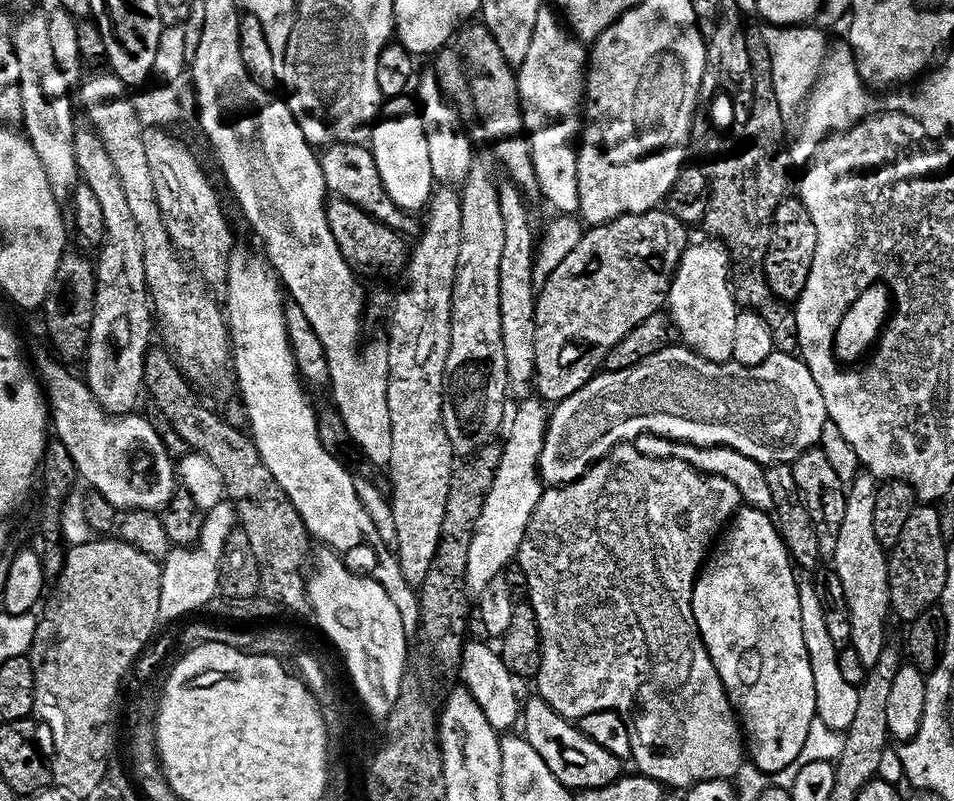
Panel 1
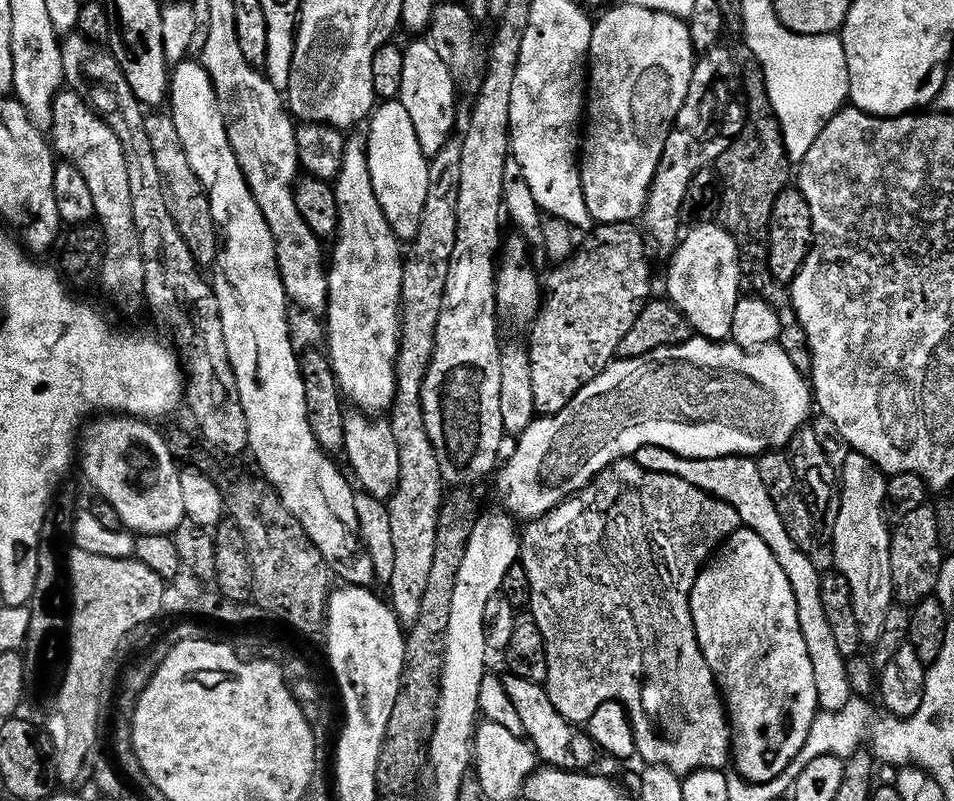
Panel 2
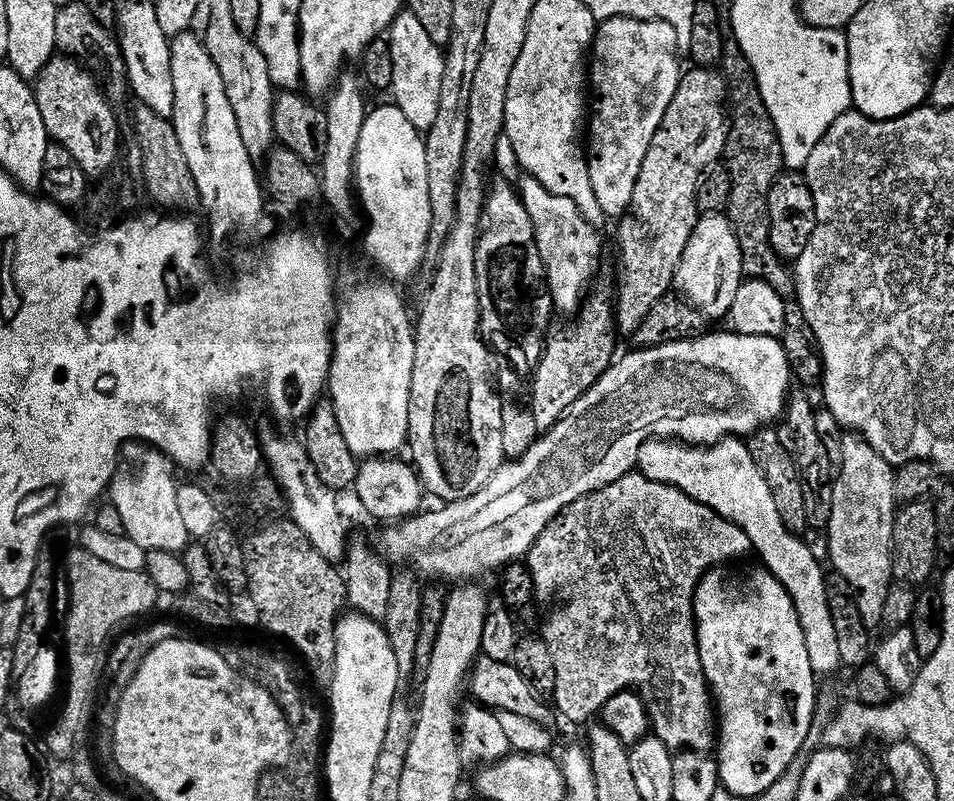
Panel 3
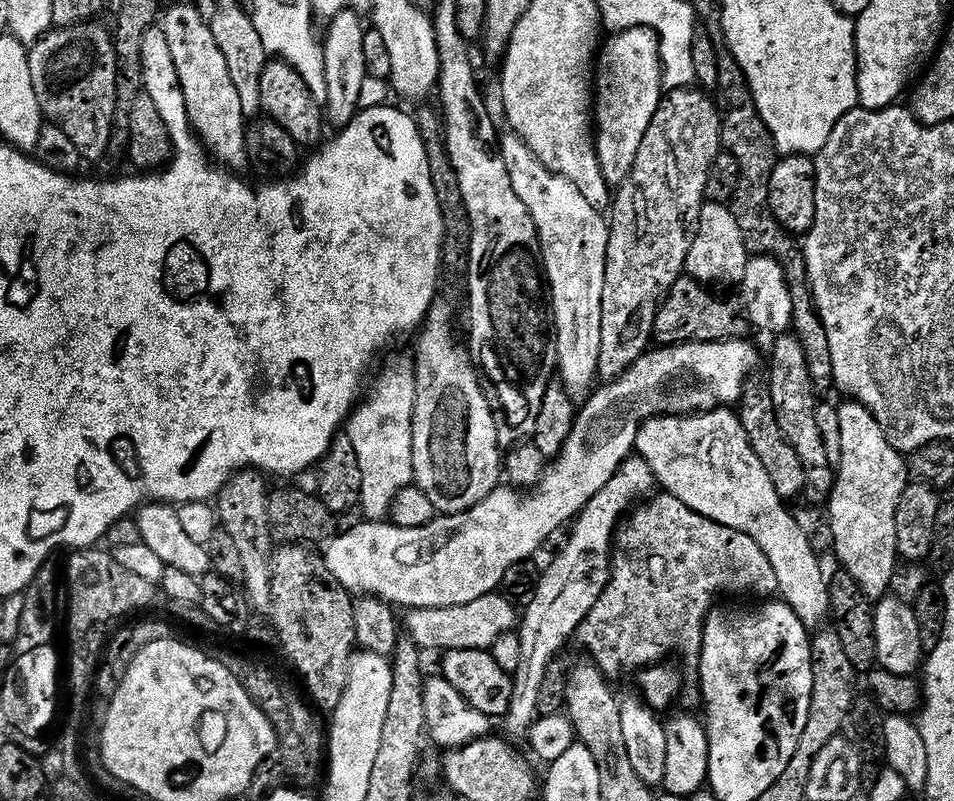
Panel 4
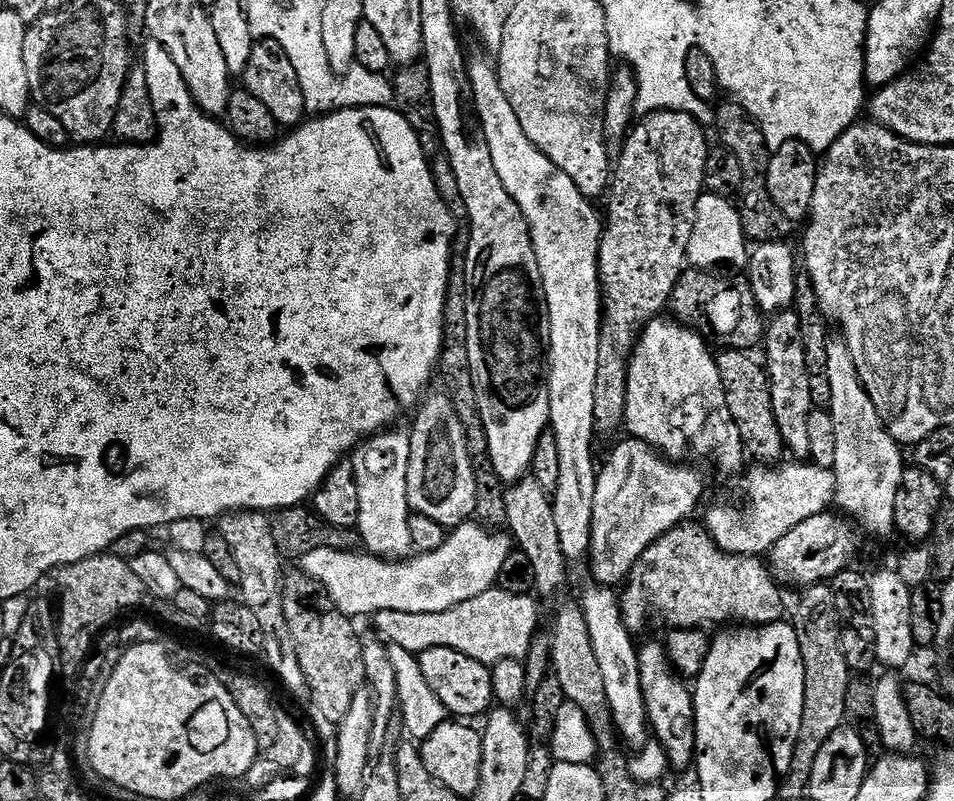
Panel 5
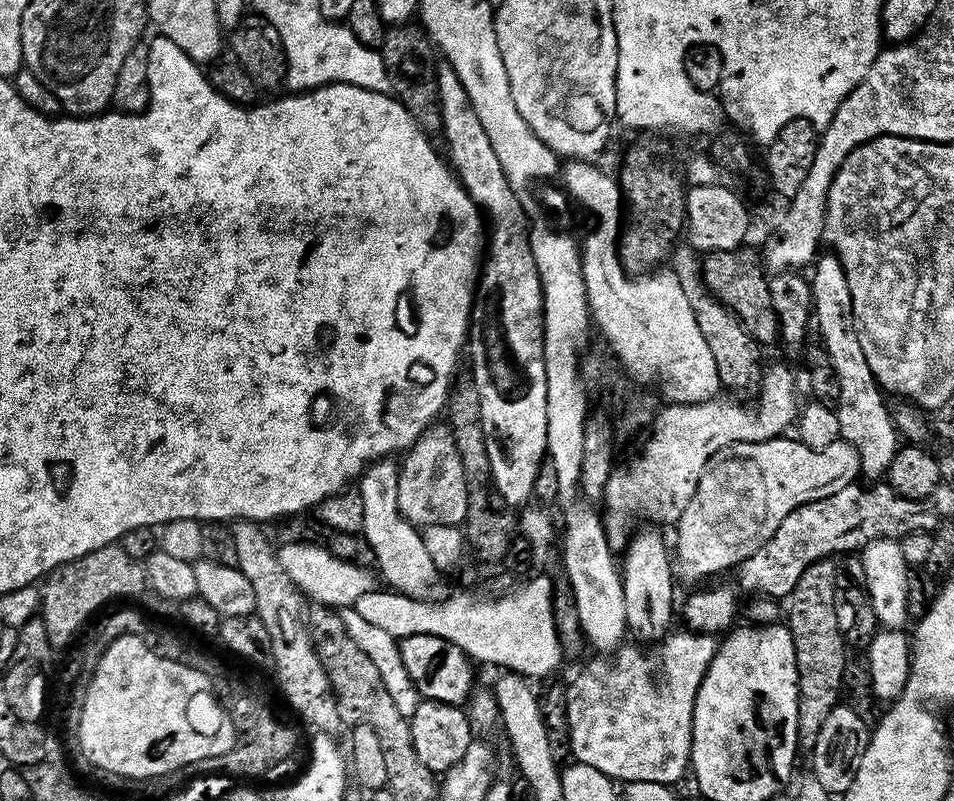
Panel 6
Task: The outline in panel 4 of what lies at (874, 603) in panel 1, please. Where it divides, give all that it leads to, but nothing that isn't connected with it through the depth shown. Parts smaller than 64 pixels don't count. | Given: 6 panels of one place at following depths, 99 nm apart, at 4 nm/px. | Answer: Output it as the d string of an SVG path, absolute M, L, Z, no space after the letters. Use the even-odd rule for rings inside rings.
M844 402L848 404L839 405L838 423L841 430L842 442L842 458L839 468L834 472L834 483L832 486L832 495L828 498L826 511L828 511L828 524L832 527L832 548L836 551L836 560L843 571L850 574L850 578L854 578L854 582L858 582L858 586L862 586L862 594L866 594L866 598L873 602L879 602L889 595L889 588L891 586L891 578L895 574L898 567L898 557L896 554L896 507L902 498L902 494L909 486L908 466L905 457L898 450L894 450L894 446L890 446L890 442L886 438L886 434L882 430L882 426L878 426L878 422L868 410L866 406L857 404L855 402Z

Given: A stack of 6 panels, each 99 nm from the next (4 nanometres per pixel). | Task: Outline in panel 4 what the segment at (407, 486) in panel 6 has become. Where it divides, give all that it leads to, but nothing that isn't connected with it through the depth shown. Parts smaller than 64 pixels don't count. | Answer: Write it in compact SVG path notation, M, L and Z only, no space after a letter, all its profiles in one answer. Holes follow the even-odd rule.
M443 298L433 303L416 338L416 360L414 359L416 397L412 423L414 484L423 490L426 498L430 498L437 513L465 512L482 503L501 483L502 445L498 420L497 417L496 420L492 417L493 405L490 400L488 405L488 400L480 389L482 380L469 353L465 349L464 353L456 341L456 328L452 325L452 308Z

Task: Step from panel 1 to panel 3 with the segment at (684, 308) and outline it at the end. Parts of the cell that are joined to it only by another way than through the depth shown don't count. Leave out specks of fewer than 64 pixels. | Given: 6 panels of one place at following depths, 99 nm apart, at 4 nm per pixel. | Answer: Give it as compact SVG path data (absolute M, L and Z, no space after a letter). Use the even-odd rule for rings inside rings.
M701 215L686 246L686 254L682 254L682 262L678 262L675 287L679 295L694 305L703 316L707 316L709 321L716 322L731 313L734 298L745 279L742 250L727 215Z

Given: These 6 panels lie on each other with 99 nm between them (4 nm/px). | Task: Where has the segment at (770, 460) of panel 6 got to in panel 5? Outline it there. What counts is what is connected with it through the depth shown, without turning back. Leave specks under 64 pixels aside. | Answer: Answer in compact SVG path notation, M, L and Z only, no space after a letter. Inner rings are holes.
M791 462L792 464L777 463L775 466L745 467L739 474L733 475L728 489L721 494L708 508L708 513L702 517L702 523L714 538L714 542L722 550L733 552L739 556L763 557L771 553L776 545L798 522L812 518L814 514L829 511L836 502L836 474L831 468L823 468L813 462Z

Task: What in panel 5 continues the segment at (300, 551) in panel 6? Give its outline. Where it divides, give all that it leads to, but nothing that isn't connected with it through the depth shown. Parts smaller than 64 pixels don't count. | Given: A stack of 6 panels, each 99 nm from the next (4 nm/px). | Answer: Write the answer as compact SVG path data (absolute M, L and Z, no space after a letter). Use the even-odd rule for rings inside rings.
M465 522L445 535L438 550L411 558L381 558L364 550L340 551L316 546L305 554L302 571L320 580L337 610L349 618L372 618L382 610L436 614L497 587L496 579L507 566L508 555L514 552L511 535L501 532L479 522Z

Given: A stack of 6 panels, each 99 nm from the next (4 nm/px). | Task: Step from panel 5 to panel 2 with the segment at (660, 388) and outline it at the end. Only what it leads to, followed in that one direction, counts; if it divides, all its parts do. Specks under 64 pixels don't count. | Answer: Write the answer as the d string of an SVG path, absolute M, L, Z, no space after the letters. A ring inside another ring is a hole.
M643 448L636 452L634 459L646 470L677 476L698 486L703 492L717 496L722 502L732 504L734 510L738 510L741 525L754 530L754 534L758 534L762 542L774 550L778 566L782 566L782 570L786 570L786 578L790 578L794 602L798 602L798 626L802 626L802 638L806 638L806 650L810 650L814 686L818 686L818 705L825 712L842 710L842 706L854 697L850 690L850 678L846 678L848 661L834 643L830 621L826 619L826 610L822 607L821 569L816 569L815 562L808 557L809 553L797 546L790 534L786 534L786 526L782 526L782 518L778 518L778 510L762 482L762 474L758 474L756 460L743 456L725 456L723 460L687 460L665 448Z

